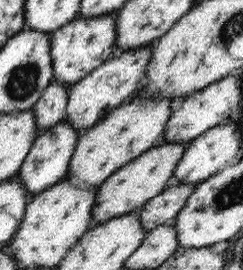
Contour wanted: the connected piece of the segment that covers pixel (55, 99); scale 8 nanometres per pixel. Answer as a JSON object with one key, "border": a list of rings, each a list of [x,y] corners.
{"border":[[[51,82],[39,102],[33,107],[37,129],[44,130],[65,118],[69,108],[70,87],[65,83]]]}

